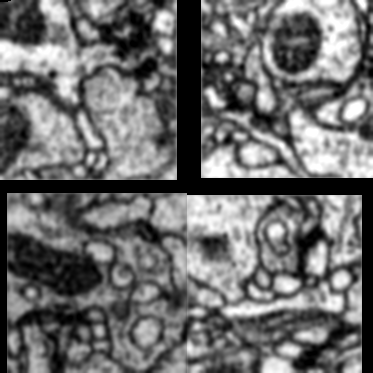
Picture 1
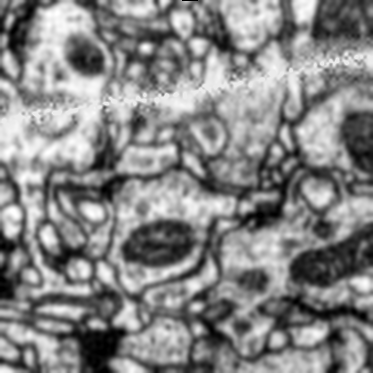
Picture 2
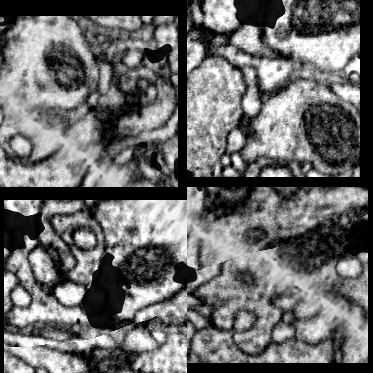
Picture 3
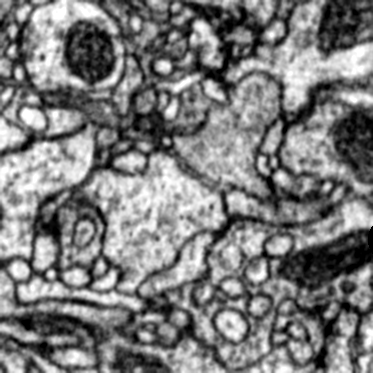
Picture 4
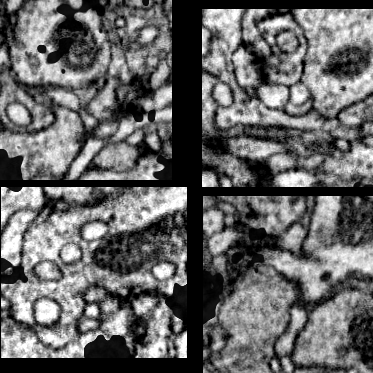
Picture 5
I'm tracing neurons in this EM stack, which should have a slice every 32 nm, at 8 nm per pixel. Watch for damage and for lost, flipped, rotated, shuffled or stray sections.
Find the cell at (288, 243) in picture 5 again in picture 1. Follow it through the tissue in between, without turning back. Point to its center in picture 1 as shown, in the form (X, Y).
(86, 34)

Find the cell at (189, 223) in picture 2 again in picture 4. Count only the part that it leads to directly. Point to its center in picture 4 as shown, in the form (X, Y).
(148, 217)

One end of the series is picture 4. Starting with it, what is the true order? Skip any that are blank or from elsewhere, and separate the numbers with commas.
4, 1, 5, 3, 2

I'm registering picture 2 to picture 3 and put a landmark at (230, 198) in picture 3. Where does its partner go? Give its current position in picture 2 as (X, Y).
(263, 209)

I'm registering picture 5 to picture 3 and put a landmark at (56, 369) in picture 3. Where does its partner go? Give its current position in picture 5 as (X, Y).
(236, 175)

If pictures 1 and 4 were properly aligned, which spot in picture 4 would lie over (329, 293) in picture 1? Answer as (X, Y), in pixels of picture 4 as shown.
(32, 285)

